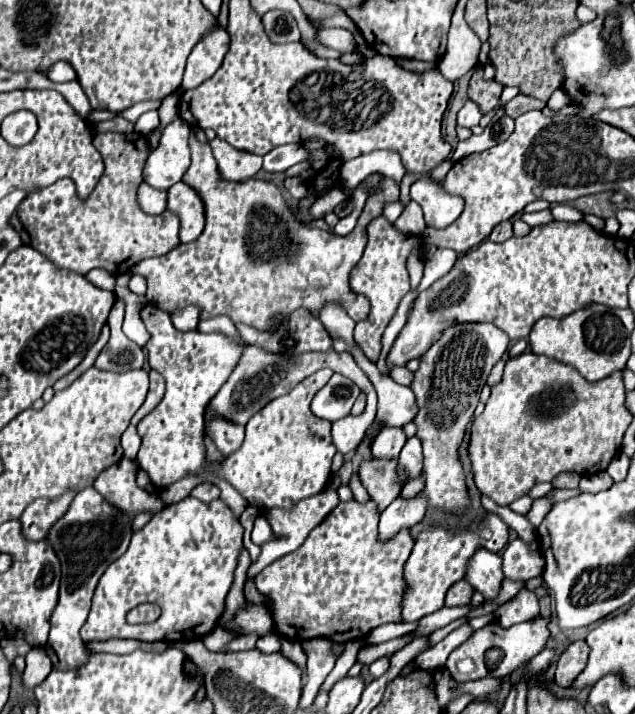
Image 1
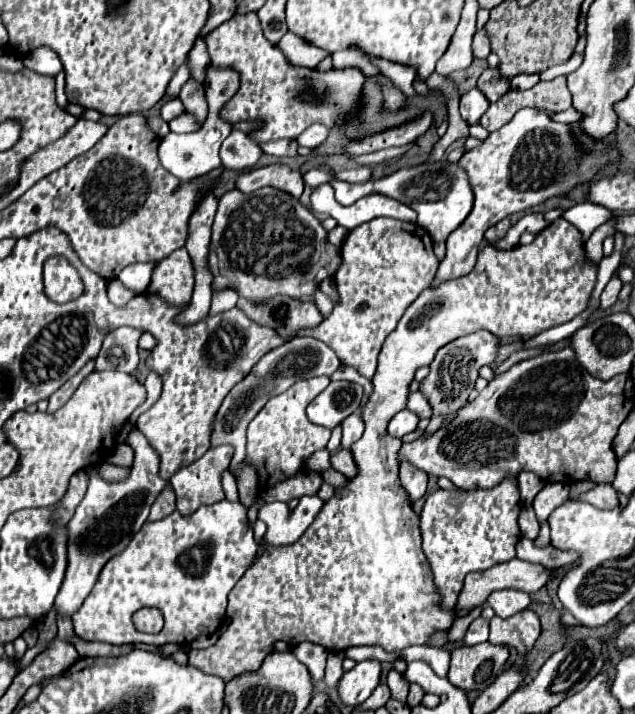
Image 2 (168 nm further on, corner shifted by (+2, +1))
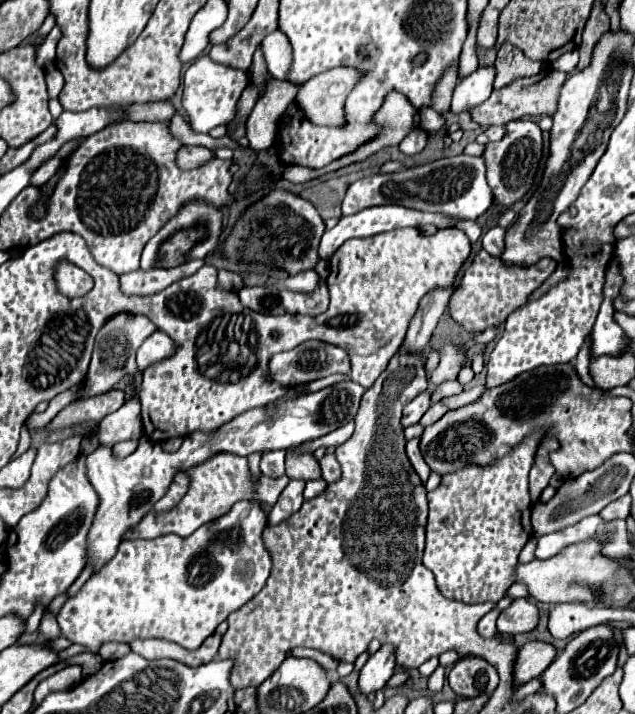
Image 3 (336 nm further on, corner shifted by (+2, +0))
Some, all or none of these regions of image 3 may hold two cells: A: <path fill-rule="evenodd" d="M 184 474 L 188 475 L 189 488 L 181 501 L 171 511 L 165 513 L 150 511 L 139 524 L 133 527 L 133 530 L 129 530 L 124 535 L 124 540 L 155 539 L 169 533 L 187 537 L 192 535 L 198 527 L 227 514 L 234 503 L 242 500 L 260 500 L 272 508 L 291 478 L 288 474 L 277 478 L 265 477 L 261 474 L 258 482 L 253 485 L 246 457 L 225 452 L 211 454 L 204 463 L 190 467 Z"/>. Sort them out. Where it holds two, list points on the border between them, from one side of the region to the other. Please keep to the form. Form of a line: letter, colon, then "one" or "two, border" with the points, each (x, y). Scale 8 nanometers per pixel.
A: one

